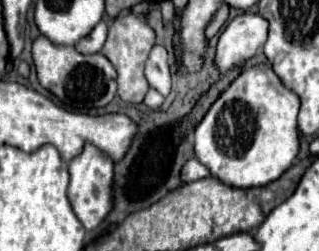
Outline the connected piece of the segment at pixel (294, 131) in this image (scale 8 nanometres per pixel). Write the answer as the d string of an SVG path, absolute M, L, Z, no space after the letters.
M251 65L239 73L239 77L217 97L211 109L205 113L201 123L193 131L195 141L195 157L209 167L211 175L219 181L233 187L263 187L281 177L293 163L299 153L299 129L297 129L297 113L301 101L299 97L285 87L285 83L277 77L271 65Z

